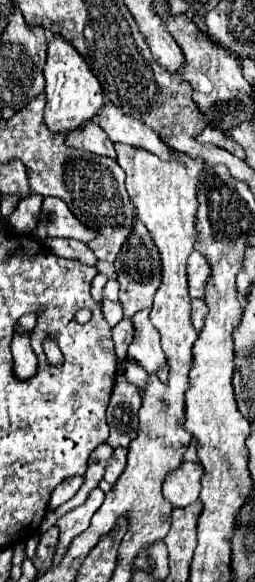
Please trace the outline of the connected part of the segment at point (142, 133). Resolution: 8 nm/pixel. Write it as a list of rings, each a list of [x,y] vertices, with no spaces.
[[[105,103],[99,109],[99,113],[97,113],[95,119],[105,129],[105,133],[109,135],[111,141],[115,141],[115,143],[127,143],[127,145],[135,145],[135,147],[143,147],[143,149],[155,153],[157,157],[161,157],[163,161],[173,159],[169,147],[161,141],[161,137],[155,131],[151,131],[143,121],[127,117],[113,103]]]

